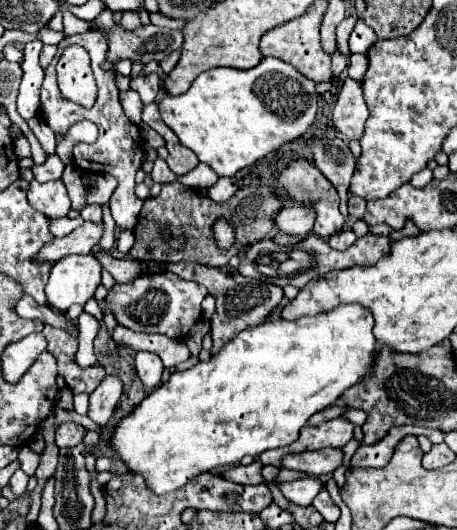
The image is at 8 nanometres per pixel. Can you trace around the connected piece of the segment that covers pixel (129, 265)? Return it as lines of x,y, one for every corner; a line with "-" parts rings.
103,251
95,253
95,257
113,275
115,283
131,283
135,277
139,277
139,263
135,259
115,259

